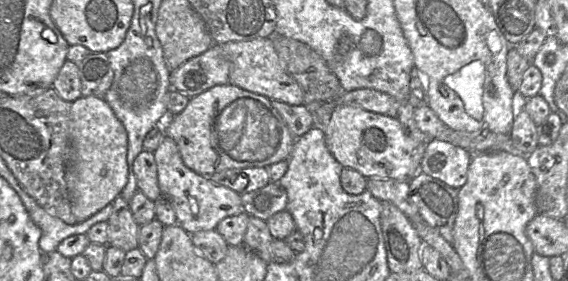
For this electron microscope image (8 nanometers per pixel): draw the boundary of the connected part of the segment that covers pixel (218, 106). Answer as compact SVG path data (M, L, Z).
M230 83L189 98L180 113L166 118L162 130L175 141L184 164L204 177L226 169L267 167L287 160L296 140L267 97Z

